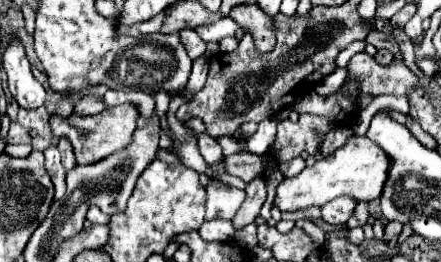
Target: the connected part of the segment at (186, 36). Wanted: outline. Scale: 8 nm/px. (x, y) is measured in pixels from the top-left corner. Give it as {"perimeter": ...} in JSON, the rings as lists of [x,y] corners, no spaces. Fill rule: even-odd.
{"perimeter":[[[186,27],[182,31],[178,31],[180,39],[182,39],[182,45],[186,47],[186,53],[190,59],[198,59],[200,55],[204,55],[204,41],[194,33],[194,29]]]}

